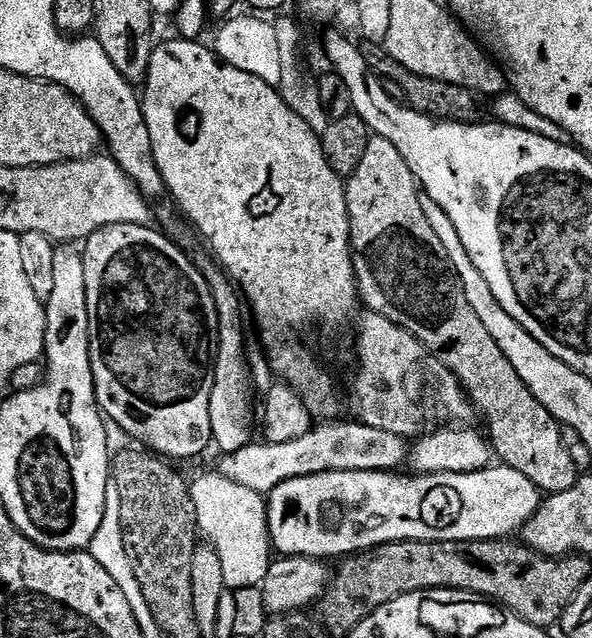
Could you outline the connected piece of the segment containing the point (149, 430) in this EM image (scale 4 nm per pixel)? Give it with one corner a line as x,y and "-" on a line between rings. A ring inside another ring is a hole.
110,225
99,229
88,237
81,249
85,263
85,295
89,307
89,355
91,370
95,380
95,398
108,422
120,425
131,437
136,437
140,446
164,458
183,461
186,457
199,457
212,444
211,424
209,423
209,395
213,391
215,374
215,304
207,286
207,280
194,260
190,261
169,238
158,233
151,225

